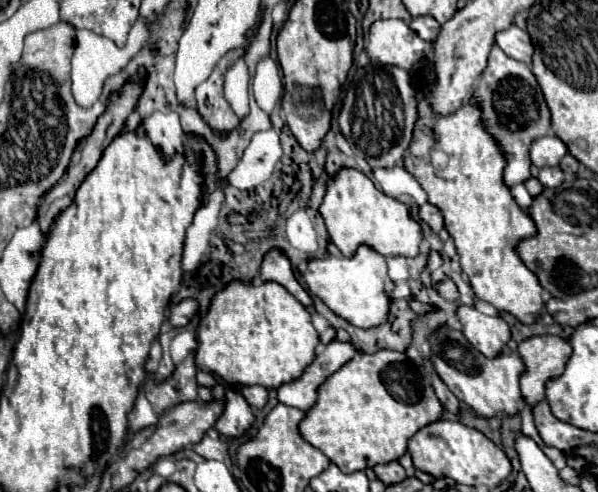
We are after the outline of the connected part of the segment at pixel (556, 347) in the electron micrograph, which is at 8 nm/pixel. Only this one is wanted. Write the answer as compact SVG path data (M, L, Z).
M531 336L519 344L519 354L527 366L521 376L521 394L529 406L545 400L545 384L565 372L573 352L571 344L559 336Z

